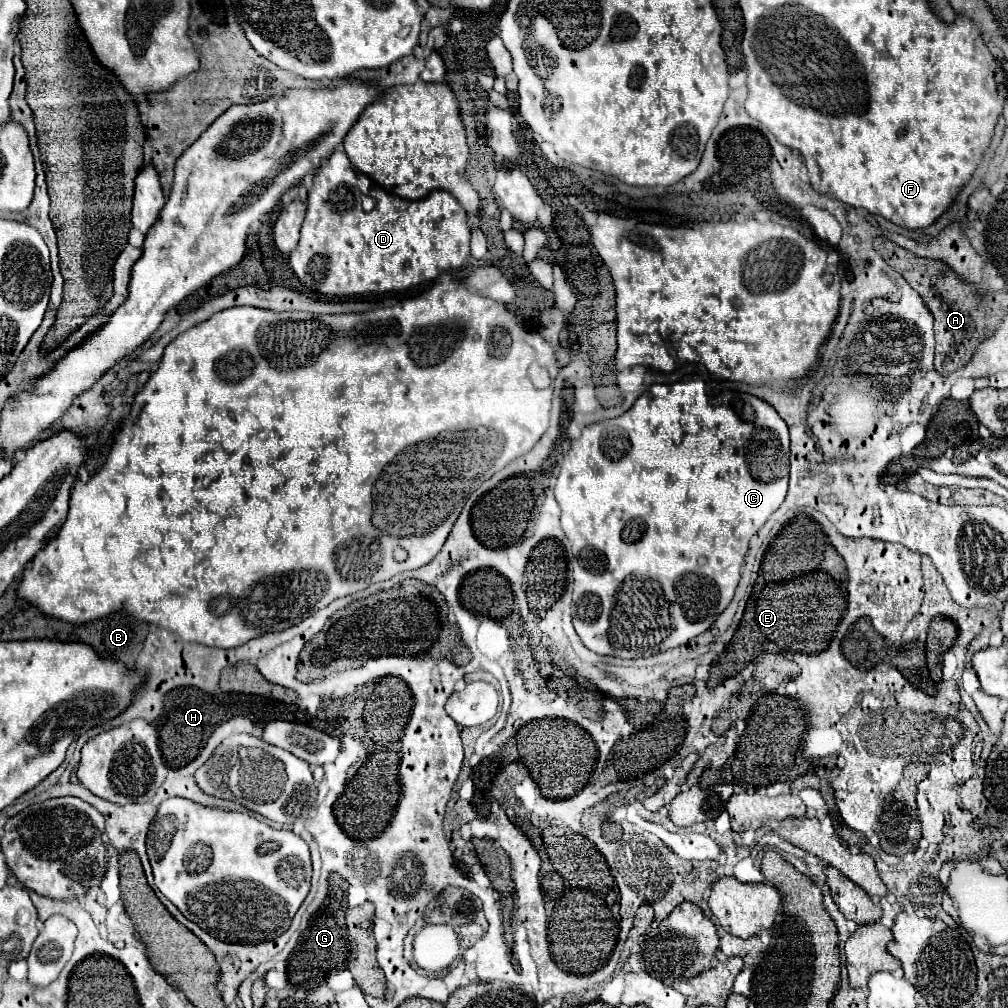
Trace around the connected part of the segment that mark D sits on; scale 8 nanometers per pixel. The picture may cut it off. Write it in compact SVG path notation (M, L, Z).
M334 151L318 169L318 173L314 175L314 185L308 191L308 211L306 211L306 219L302 223L302 231L300 231L300 243L298 247L290 253L288 263L292 267L292 271L296 273L296 277L300 279L300 283L316 293L328 295L328 297L354 297L354 295L368 295L368 293L390 293L390 291L406 291L410 287L416 287L420 283L426 281L434 281L440 273L444 271L460 271L464 267L466 257L470 255L470 227L468 227L468 217L464 207L448 193L448 191L432 191L428 197L420 199L420 201L404 201L388 191L384 191L382 187L378 187L372 179L368 179L366 175L362 175L360 171L356 171L352 167L352 163L348 161L344 151Z

